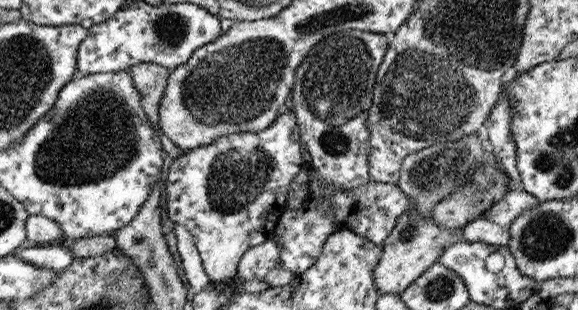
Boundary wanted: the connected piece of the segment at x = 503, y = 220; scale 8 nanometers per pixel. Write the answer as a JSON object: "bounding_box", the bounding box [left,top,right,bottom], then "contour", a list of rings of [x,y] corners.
{"bounding_box":[464,187,538,248],"contour":[[[519,187],[508,190],[508,194],[493,204],[482,218],[469,222],[464,227],[464,241],[484,242],[506,248],[510,243],[510,225],[524,212],[538,203],[537,198]]]}

